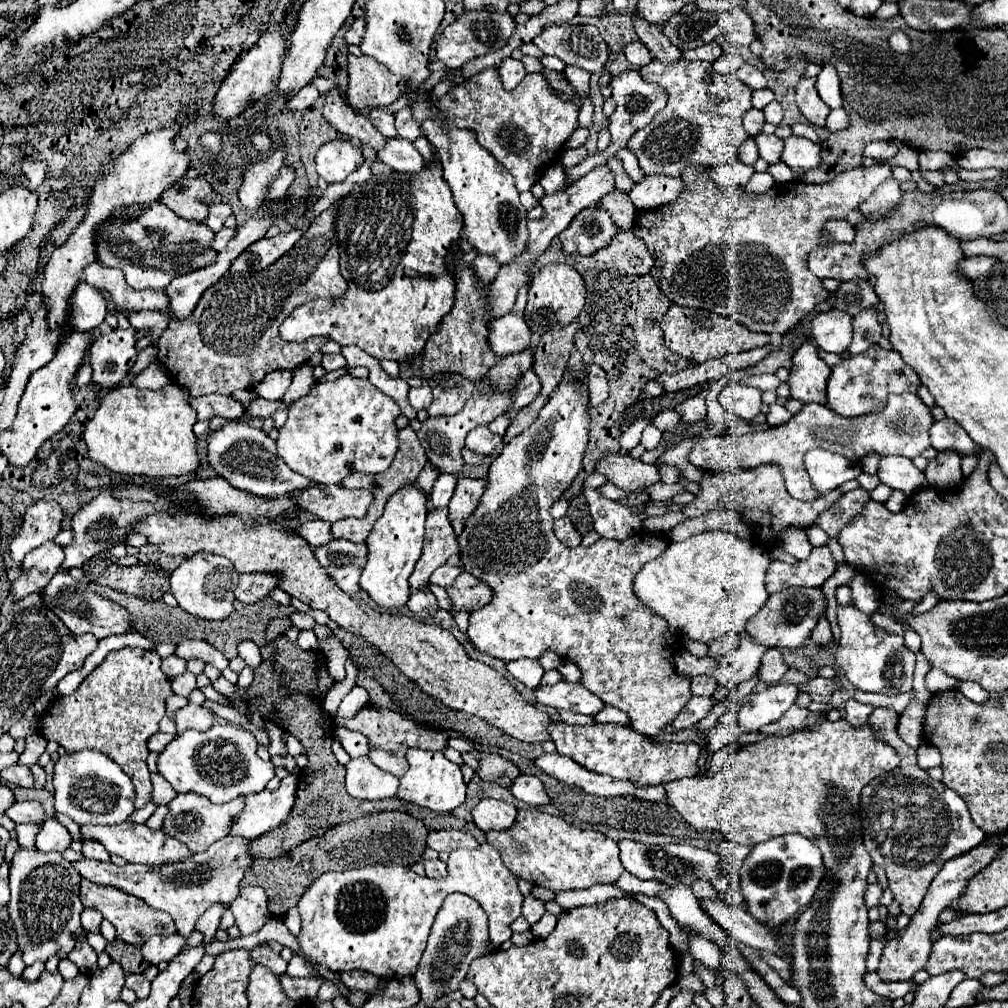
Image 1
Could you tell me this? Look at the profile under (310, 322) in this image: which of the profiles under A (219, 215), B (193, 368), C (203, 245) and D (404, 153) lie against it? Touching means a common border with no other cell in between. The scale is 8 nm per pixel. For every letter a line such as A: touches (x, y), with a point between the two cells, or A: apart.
A: apart
B: touches (320, 298)
C: apart
D: touches (411, 173)

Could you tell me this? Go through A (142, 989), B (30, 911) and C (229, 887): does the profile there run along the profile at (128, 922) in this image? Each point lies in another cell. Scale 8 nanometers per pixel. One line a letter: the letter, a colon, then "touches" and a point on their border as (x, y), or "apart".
A: apart
B: touches (79, 894)
C: touches (137, 897)

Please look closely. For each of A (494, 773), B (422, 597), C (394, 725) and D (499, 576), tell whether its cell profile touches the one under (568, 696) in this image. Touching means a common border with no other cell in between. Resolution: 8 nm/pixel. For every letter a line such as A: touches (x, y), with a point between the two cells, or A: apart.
A: apart
B: apart
C: apart
D: touches (591, 692)

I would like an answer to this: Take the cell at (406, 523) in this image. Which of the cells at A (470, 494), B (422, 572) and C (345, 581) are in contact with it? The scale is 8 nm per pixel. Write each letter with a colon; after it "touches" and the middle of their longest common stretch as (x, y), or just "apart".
A: apart
B: touches (421, 551)
C: touches (363, 566)

